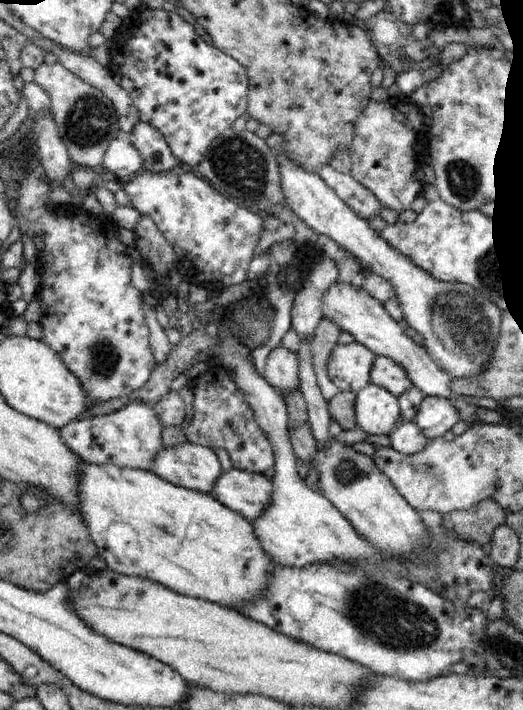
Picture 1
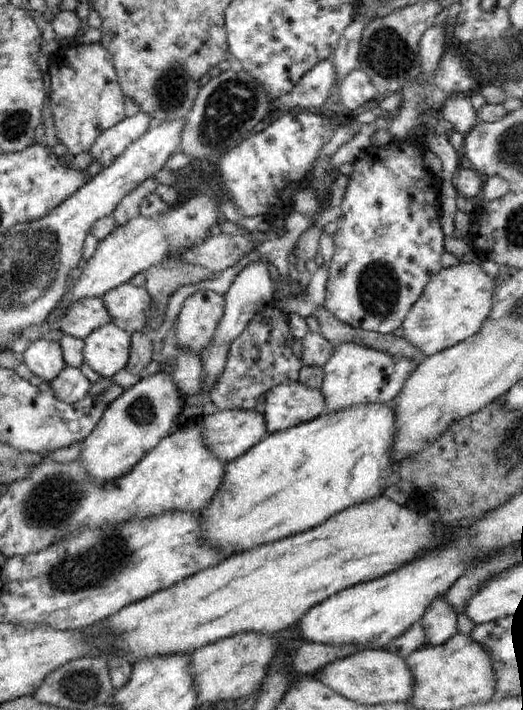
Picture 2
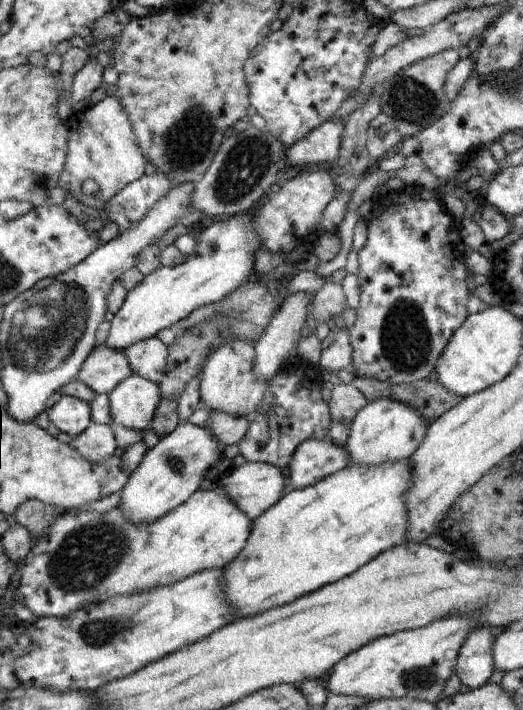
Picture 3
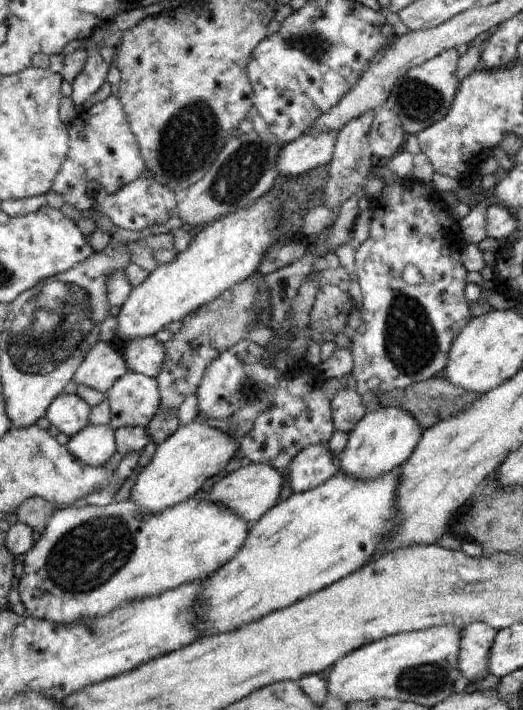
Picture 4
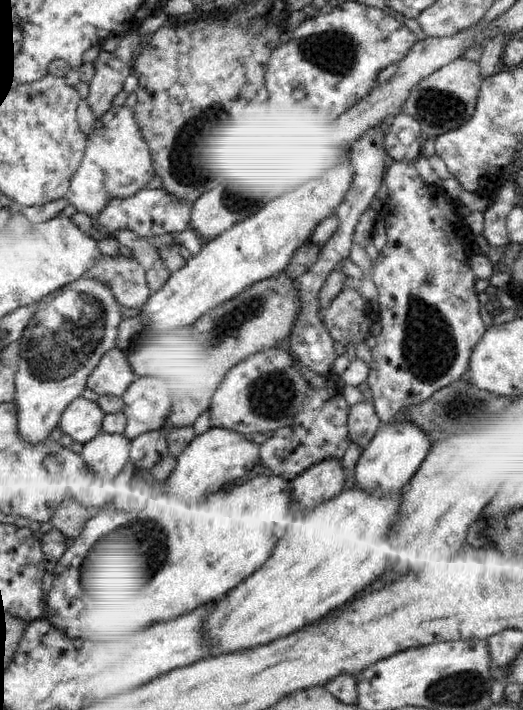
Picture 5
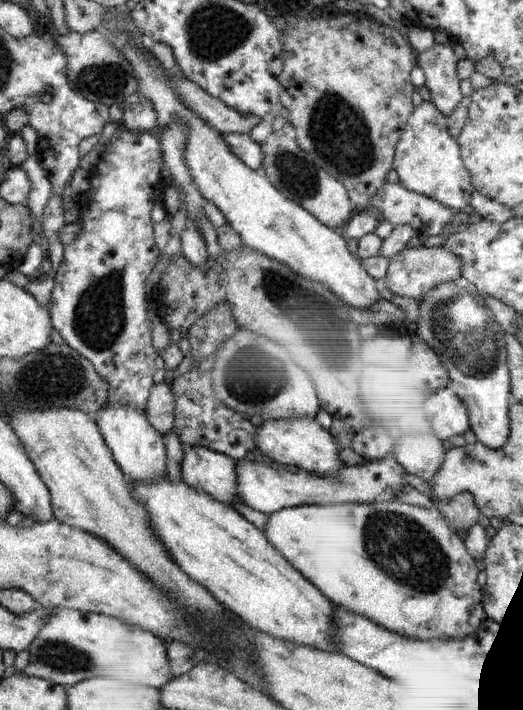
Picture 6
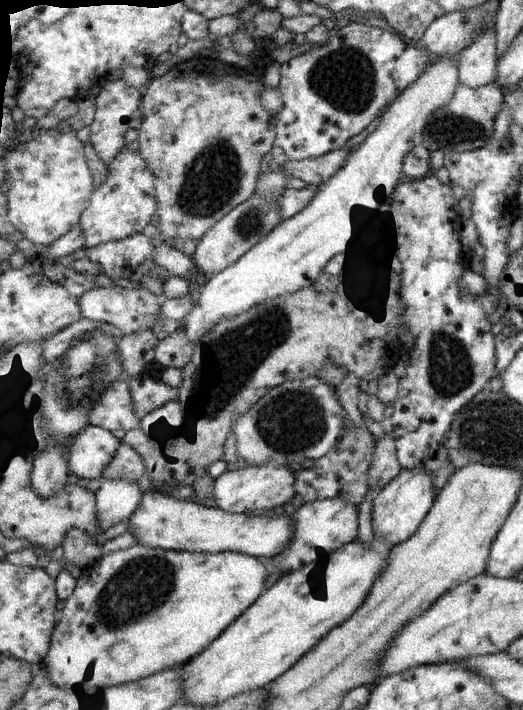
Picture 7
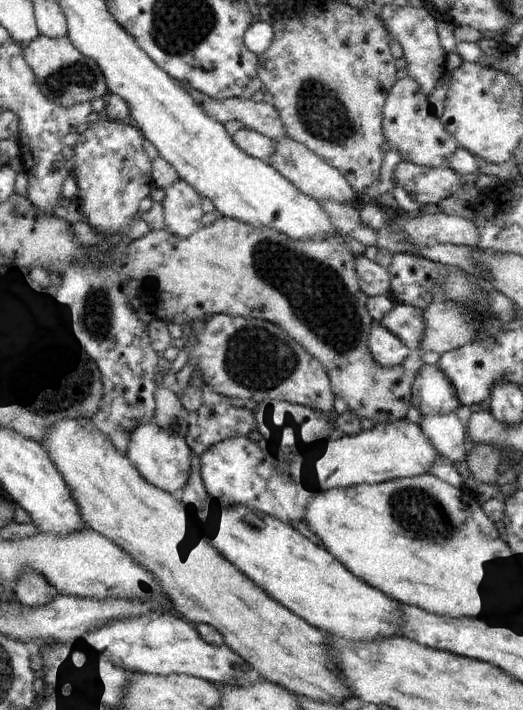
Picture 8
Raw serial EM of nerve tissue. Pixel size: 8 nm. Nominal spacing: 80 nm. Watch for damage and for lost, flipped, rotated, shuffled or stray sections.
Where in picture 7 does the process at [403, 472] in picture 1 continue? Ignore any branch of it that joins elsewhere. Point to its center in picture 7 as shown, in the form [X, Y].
[10, 503]

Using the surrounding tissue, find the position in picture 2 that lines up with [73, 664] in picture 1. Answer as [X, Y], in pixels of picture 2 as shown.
[418, 594]

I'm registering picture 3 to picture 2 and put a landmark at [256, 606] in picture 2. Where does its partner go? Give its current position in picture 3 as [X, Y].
[290, 657]

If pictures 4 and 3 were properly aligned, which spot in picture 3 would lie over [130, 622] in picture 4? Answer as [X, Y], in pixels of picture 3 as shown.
[130, 622]

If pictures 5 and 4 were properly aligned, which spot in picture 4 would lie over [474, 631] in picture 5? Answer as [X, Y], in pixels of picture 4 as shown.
[443, 622]

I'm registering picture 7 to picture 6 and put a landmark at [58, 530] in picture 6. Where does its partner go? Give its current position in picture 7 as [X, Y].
[480, 582]

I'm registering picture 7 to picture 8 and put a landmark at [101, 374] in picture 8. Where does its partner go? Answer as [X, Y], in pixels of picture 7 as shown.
[451, 427]

